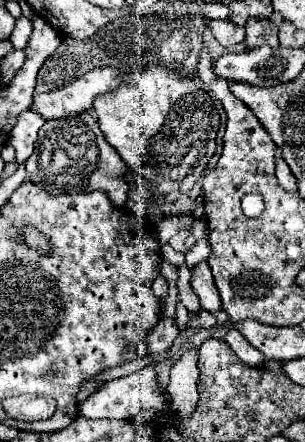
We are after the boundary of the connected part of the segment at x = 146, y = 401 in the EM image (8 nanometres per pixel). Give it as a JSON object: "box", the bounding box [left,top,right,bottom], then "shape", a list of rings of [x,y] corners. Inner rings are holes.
{"box":[79,366,165,420],"shape":[[[145,366],[145,368],[137,370],[135,374],[103,382],[93,394],[87,396],[87,400],[83,400],[79,404],[79,414],[83,418],[135,418],[135,416],[139,416],[139,418],[155,420],[155,414],[165,410],[163,390],[157,388],[155,378],[157,378],[157,374],[155,374],[153,366]]]}

